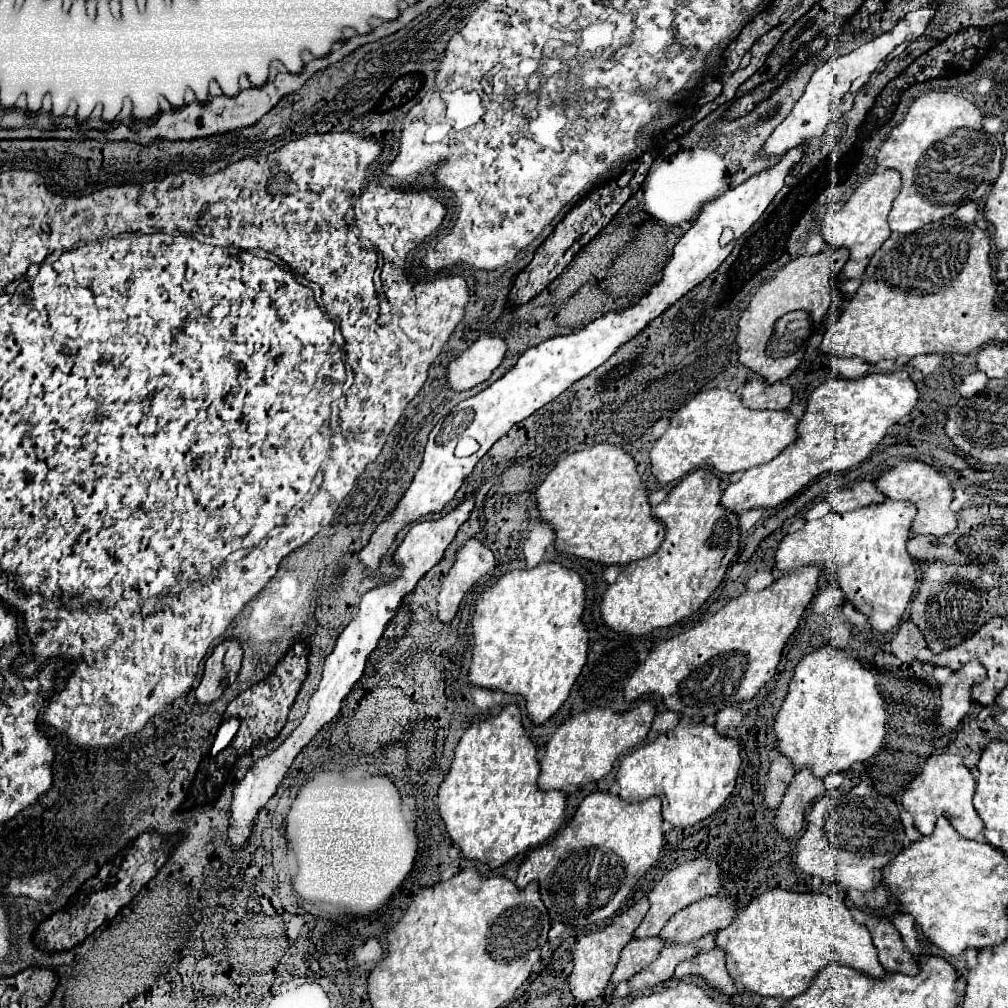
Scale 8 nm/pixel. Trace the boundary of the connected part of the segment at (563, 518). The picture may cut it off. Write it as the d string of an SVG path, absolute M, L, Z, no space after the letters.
M598 443L588 449L570 453L566 459L558 461L558 465L546 475L534 495L540 519L548 523L556 533L554 547L560 553L570 553L602 565L624 567L632 561L652 555L664 539L664 527L652 517L646 489L642 487L642 479L636 473L636 461L616 445Z

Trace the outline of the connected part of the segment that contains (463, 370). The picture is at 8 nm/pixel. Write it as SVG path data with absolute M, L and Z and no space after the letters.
M480 335L460 357L446 365L446 387L450 391L468 391L486 381L506 355L506 341L498 335Z

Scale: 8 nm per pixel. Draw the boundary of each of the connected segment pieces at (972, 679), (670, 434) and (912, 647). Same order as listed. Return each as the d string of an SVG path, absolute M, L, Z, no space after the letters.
M978 659L968 661L960 671L952 673L948 681L940 689L942 709L940 709L940 725L946 729L956 729L962 717L968 713L972 705L970 689L984 681L984 667Z
M704 389L670 417L668 429L654 443L650 451L652 475L656 483L666 485L702 467L726 475L752 469L772 461L796 439L796 423L798 419L790 411L752 411L726 389Z
M906 619L900 623L896 635L890 641L890 647L892 647L892 653L902 663L912 663L916 659L918 651L926 647L926 641L924 641L924 635L920 633L920 629L910 619Z

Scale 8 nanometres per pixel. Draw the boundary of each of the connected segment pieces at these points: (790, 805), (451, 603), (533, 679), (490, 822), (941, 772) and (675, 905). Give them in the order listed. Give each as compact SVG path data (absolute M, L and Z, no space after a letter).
M802 769L794 775L786 787L782 803L776 811L776 829L784 839L792 839L804 825L806 809L824 795L824 781L814 777L810 769Z
M470 537L456 553L456 563L442 581L438 593L438 619L448 623L454 619L466 591L484 577L494 565L494 553L478 537Z
M540 563L528 571L510 571L486 589L476 603L472 619L472 663L468 683L482 689L496 689L510 695L522 695L528 717L540 725L554 715L578 679L588 653L588 631L580 617L584 611L584 581L572 569L558 563Z
M508 705L498 717L476 723L464 731L460 743L456 745L450 771L440 783L436 801L444 827L452 843L462 851L464 857L482 861L490 869L496 869L510 861L514 855L542 845L560 829L566 809L566 797L562 791L540 791L536 785L538 775L540 765L536 761L536 747L522 729L520 711L516 705Z
M932 755L924 769L914 781L908 785L908 789L902 795L902 807L914 817L914 827L922 835L930 835L934 831L934 823L938 817L948 817L952 827L964 837L964 839L976 839L982 841L984 823L976 815L976 809L972 805L972 797L976 793L976 781L970 773L970 769L964 767L960 755Z
M696 859L696 861L688 861L676 869L672 869L648 895L650 899L650 909L644 917L644 921L640 923L640 927L634 931L636 939L644 939L644 937L654 937L660 933L660 929L666 925L666 921L678 913L680 909L704 899L704 897L712 897L716 895L716 891L722 889L722 873L716 865L716 861L712 859Z

